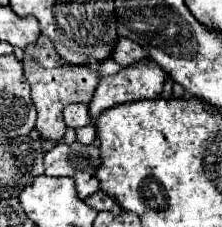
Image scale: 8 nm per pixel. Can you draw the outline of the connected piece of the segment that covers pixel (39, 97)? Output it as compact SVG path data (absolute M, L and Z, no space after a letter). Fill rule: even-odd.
M44 35L30 45L24 51L24 75L32 87L32 103L36 105L38 111L38 121L36 121L36 129L40 131L40 137L46 141L54 141L60 143L66 135L66 125L62 119L62 109L70 103L90 103L96 85L98 85L98 77L86 69L86 67L70 67L66 65L50 39L46 39Z

